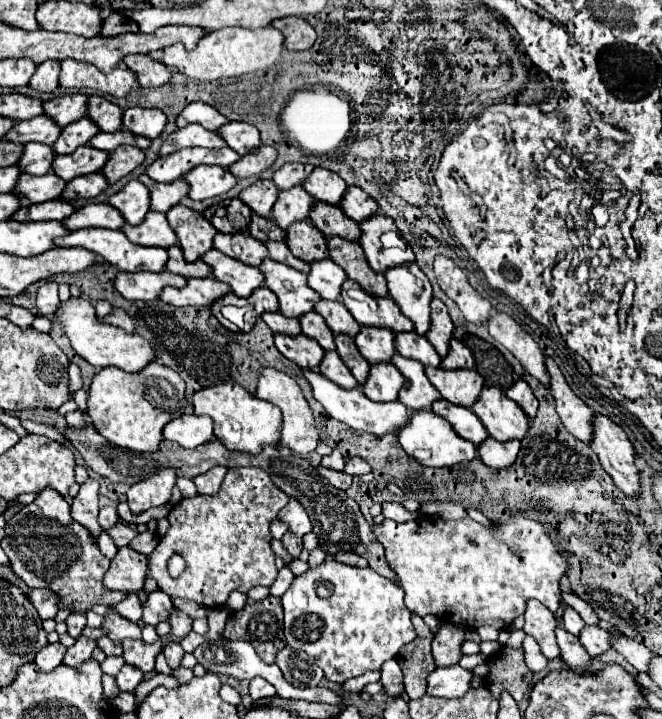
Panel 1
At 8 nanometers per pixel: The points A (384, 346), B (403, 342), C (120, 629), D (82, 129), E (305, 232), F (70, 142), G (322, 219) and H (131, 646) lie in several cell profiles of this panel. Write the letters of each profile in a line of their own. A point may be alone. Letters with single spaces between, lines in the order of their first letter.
A
B
C
D F
E
G
H

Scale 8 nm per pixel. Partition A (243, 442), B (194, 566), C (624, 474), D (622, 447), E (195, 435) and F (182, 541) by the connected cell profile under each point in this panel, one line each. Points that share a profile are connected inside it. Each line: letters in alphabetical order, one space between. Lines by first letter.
A
B F
C D
E

